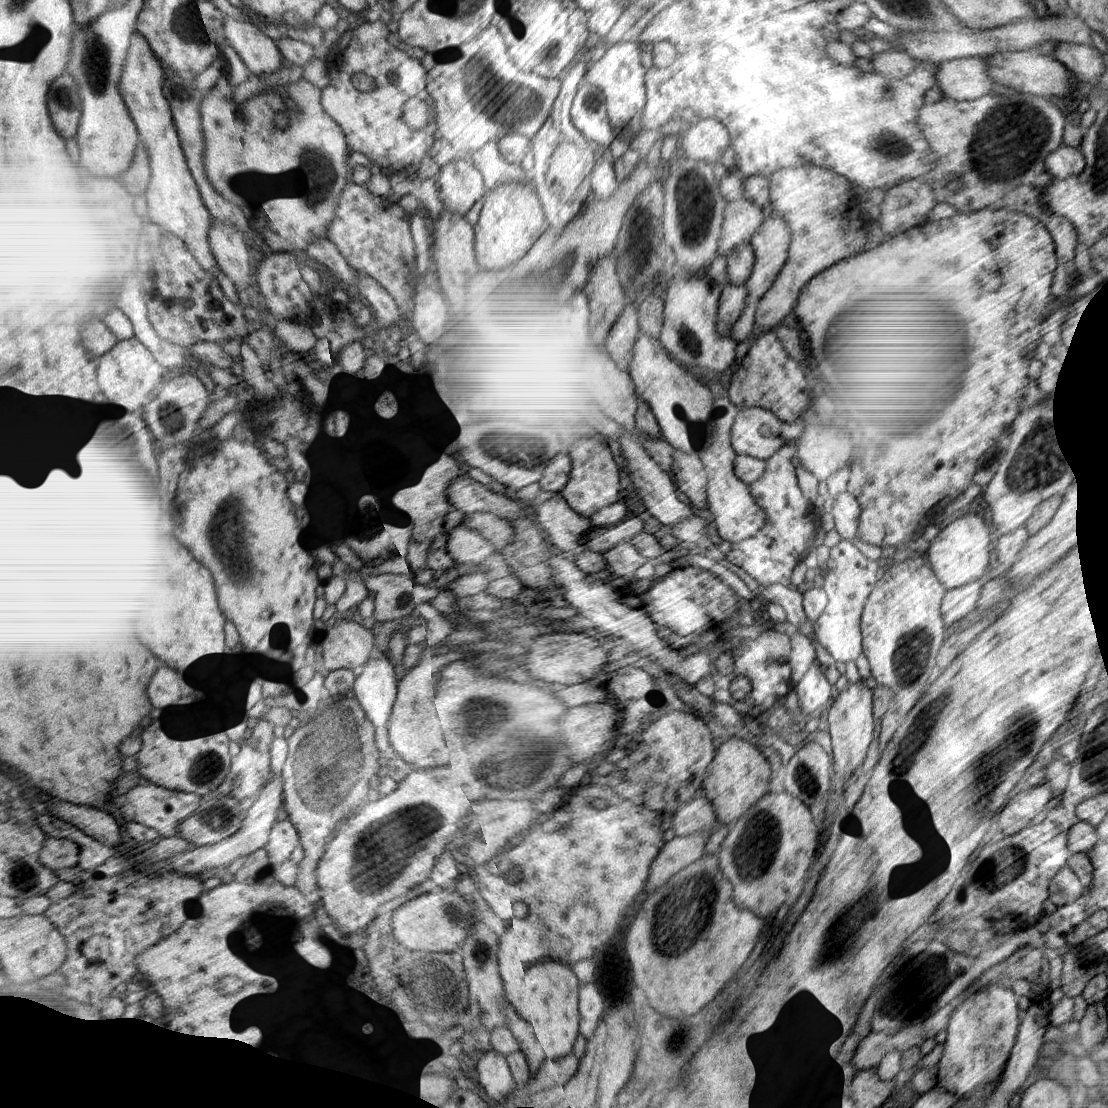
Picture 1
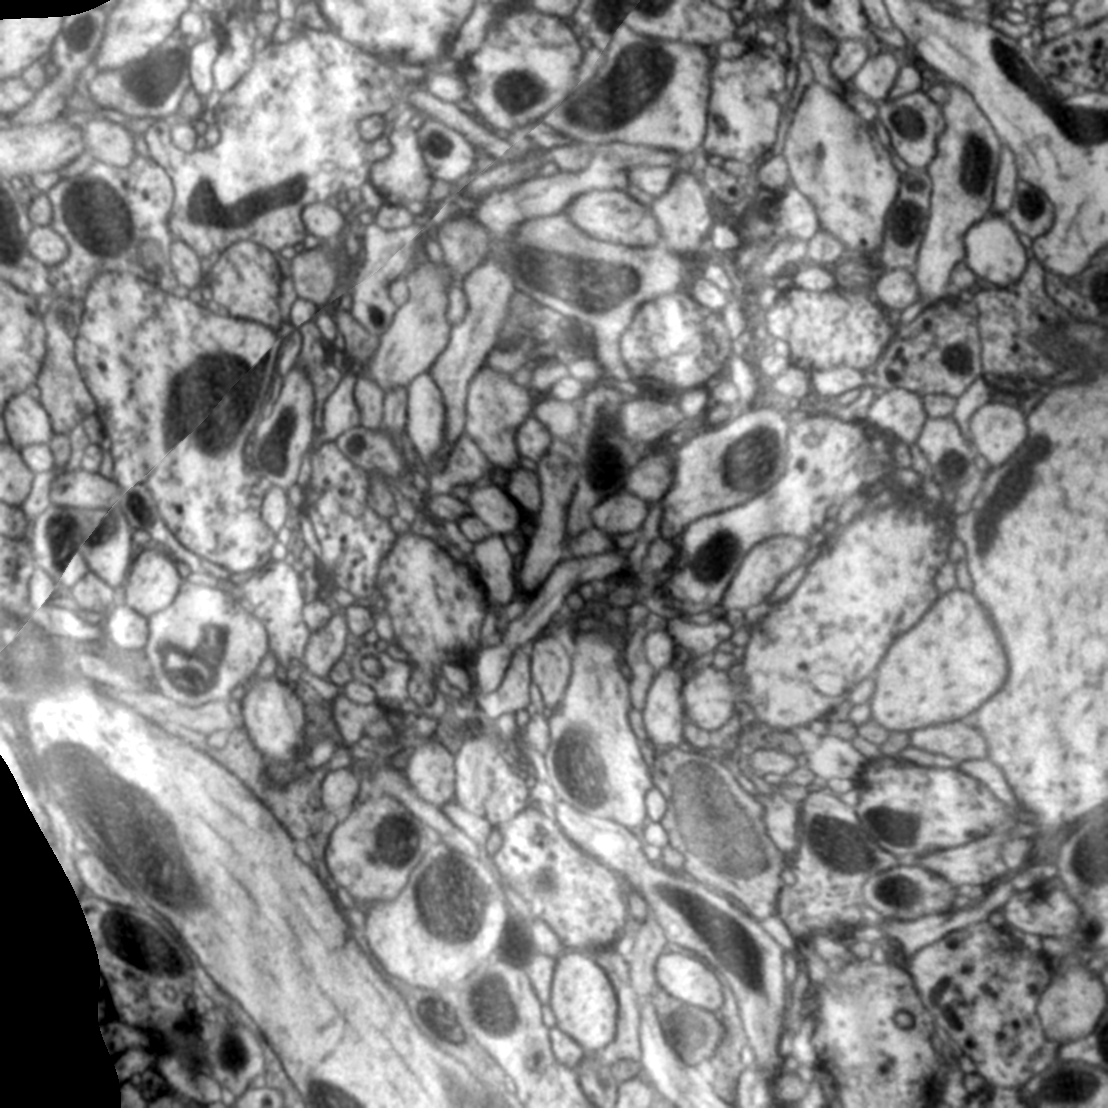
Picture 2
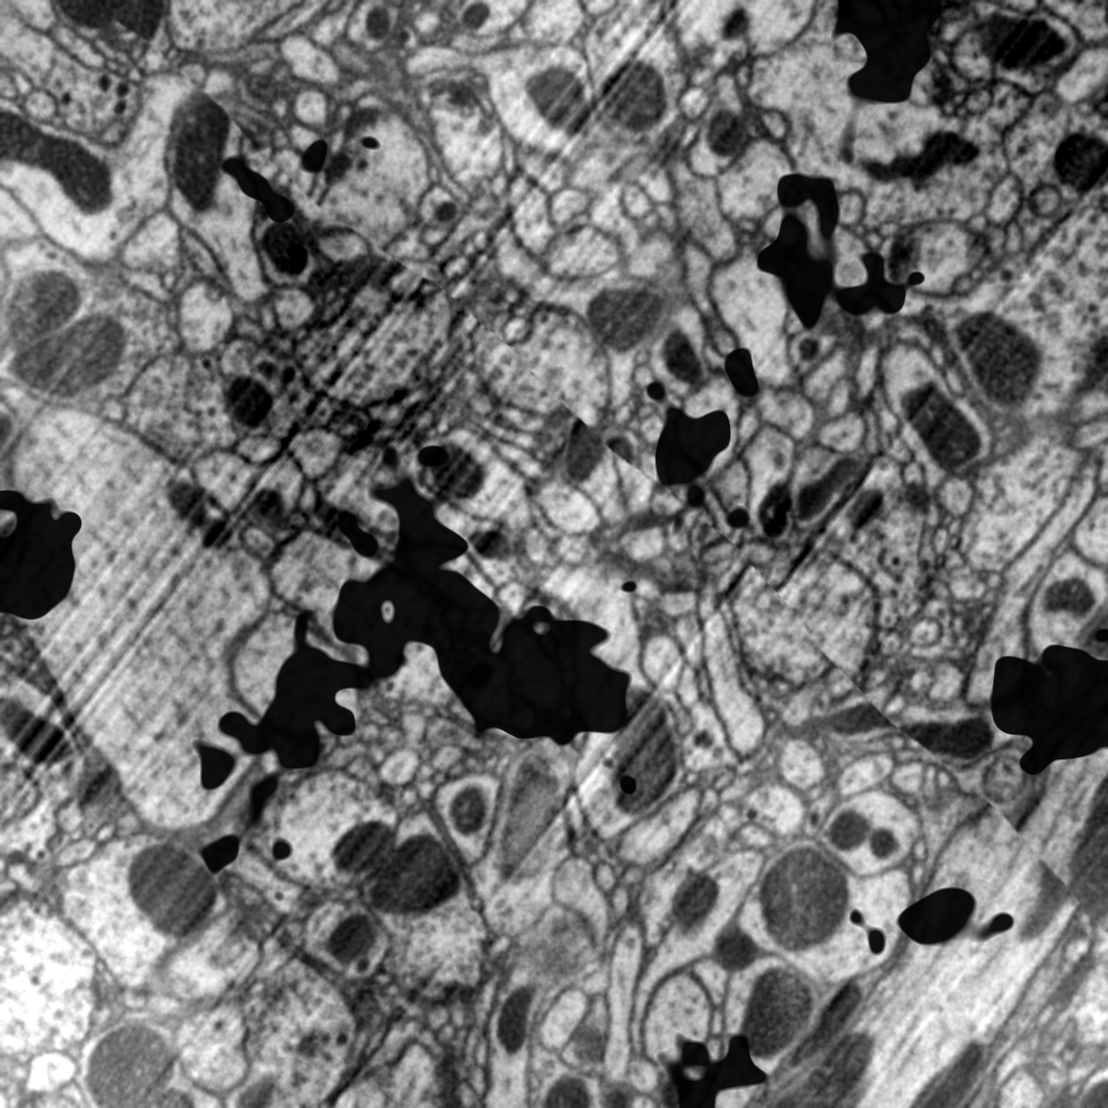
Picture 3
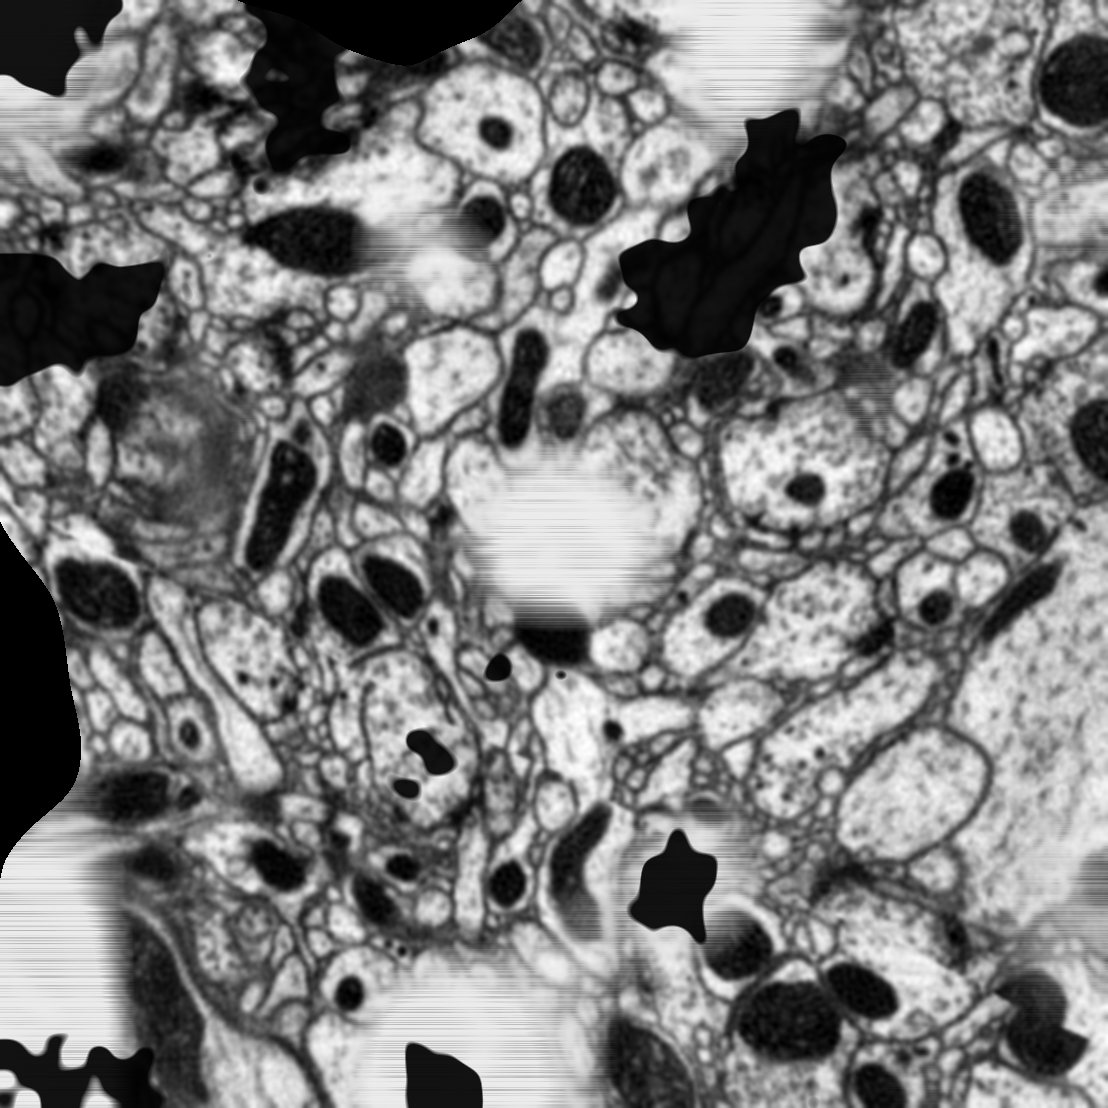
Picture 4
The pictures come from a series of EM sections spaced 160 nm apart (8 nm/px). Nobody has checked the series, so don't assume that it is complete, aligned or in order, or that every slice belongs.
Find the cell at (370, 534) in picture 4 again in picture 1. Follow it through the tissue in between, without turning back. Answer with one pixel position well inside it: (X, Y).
(756, 432)

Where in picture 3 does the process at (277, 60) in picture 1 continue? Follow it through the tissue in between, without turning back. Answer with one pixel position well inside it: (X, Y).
(310, 107)

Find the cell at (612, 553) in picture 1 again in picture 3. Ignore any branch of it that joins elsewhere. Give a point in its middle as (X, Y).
(737, 712)

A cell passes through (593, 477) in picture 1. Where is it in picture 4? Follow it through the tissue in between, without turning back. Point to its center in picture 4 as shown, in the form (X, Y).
(479, 491)

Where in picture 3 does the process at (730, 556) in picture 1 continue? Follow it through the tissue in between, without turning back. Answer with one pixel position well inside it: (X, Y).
(878, 535)

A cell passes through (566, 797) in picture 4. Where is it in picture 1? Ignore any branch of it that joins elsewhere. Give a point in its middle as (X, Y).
(567, 657)

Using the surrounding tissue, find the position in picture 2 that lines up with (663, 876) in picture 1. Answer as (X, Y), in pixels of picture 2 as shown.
(478, 870)

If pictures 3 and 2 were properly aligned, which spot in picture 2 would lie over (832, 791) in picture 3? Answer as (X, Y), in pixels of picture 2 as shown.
(412, 793)

